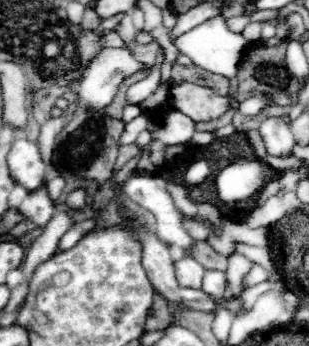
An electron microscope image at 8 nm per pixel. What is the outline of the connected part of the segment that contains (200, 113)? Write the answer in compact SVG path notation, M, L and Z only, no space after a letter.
M183 82L171 88L169 102L195 122L207 122L219 118L229 108L229 98L219 96L213 88Z

